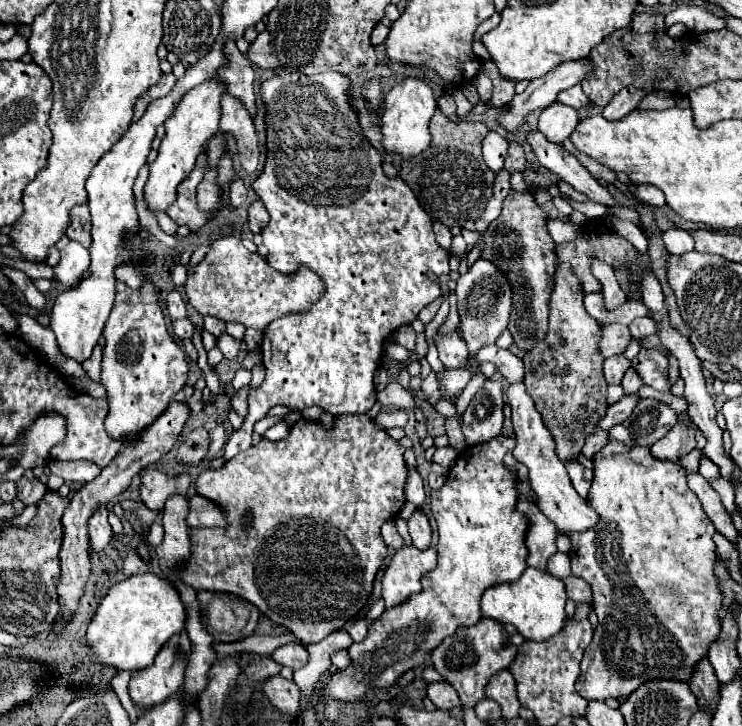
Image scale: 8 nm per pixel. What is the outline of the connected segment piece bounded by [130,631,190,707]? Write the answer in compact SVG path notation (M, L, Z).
M182 631L180 635L172 635L164 647L160 649L160 653L156 655L154 663L142 671L138 671L132 679L130 679L130 697L136 705L140 707L150 707L150 705L158 705L164 703L170 695L174 695L182 683L184 683L184 669L186 663L190 659L190 639L186 635L186 631Z

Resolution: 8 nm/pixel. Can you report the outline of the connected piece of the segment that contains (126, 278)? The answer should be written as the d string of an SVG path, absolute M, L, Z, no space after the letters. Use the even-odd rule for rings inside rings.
M131 264L118 267L115 277L132 289L140 289L145 280L145 277Z

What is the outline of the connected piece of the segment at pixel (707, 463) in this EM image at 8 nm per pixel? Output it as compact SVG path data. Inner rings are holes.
M706 455L700 457L700 473L706 477L706 479L714 479L720 475L720 469L718 465L714 465Z

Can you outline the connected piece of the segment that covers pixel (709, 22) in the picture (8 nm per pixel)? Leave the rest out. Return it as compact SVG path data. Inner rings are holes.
M690 3L680 5L672 13L666 15L666 25L674 25L680 21L686 23L688 29L696 29L696 33L716 31L716 29L726 27L726 19L714 15L706 7L698 7L698 5L690 5Z

